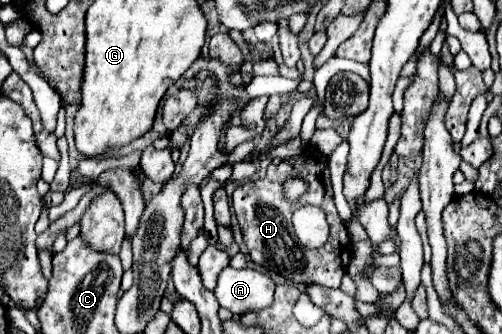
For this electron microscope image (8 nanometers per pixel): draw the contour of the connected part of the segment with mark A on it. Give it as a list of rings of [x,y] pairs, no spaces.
[[[226,266],[218,276],[218,286],[214,296],[222,308],[228,308],[234,316],[264,310],[274,300],[274,280],[264,272],[244,268],[236,270]]]

